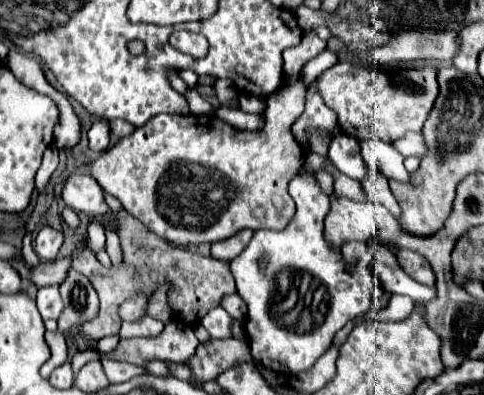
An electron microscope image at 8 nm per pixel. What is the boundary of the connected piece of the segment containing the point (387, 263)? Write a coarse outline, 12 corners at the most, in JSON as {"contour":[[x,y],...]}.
{"contour":[[386,243],[376,247],[374,269],[384,291],[430,301],[434,287],[410,279]]}

